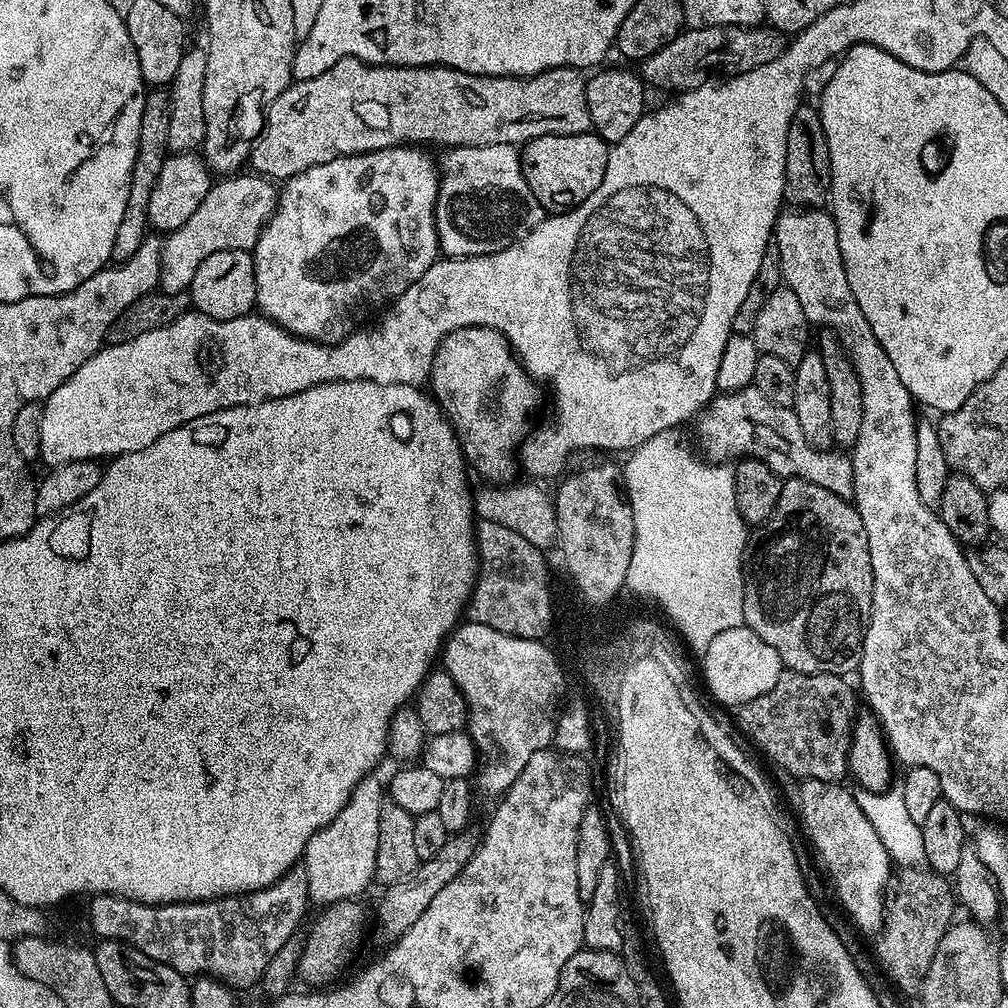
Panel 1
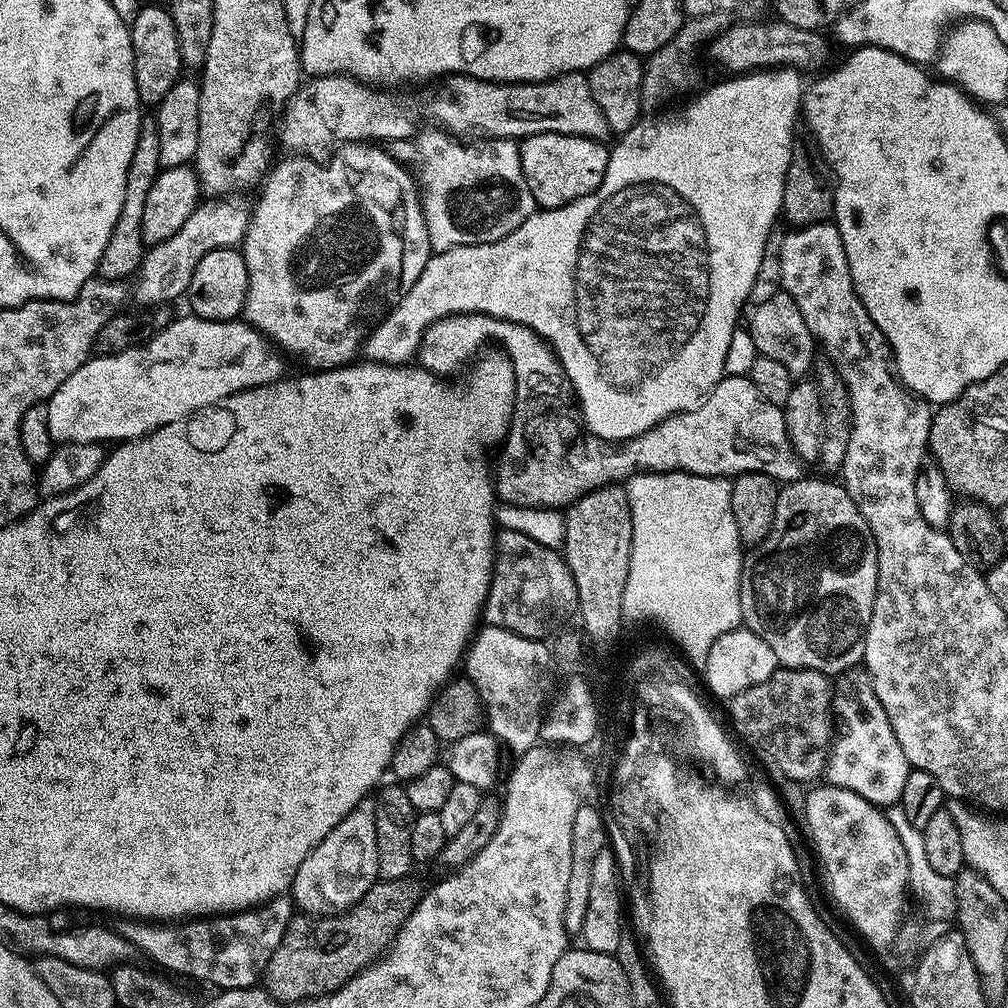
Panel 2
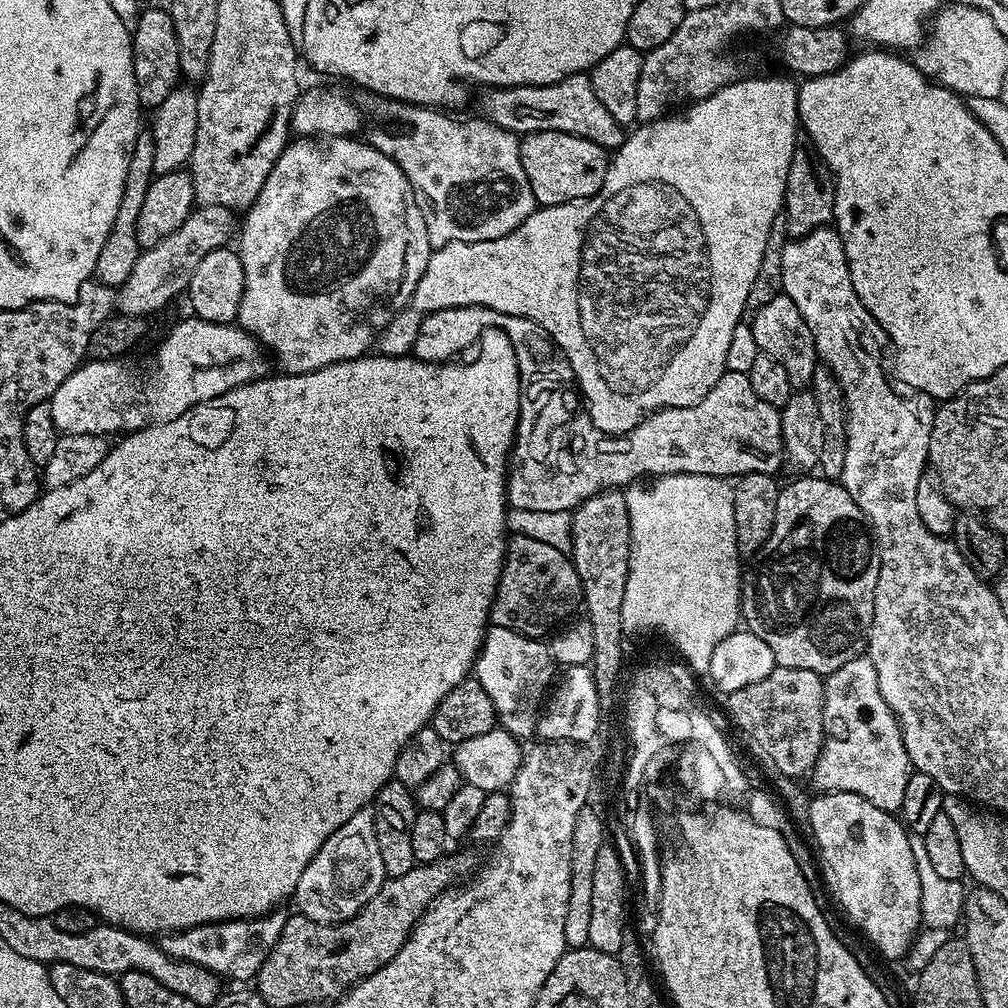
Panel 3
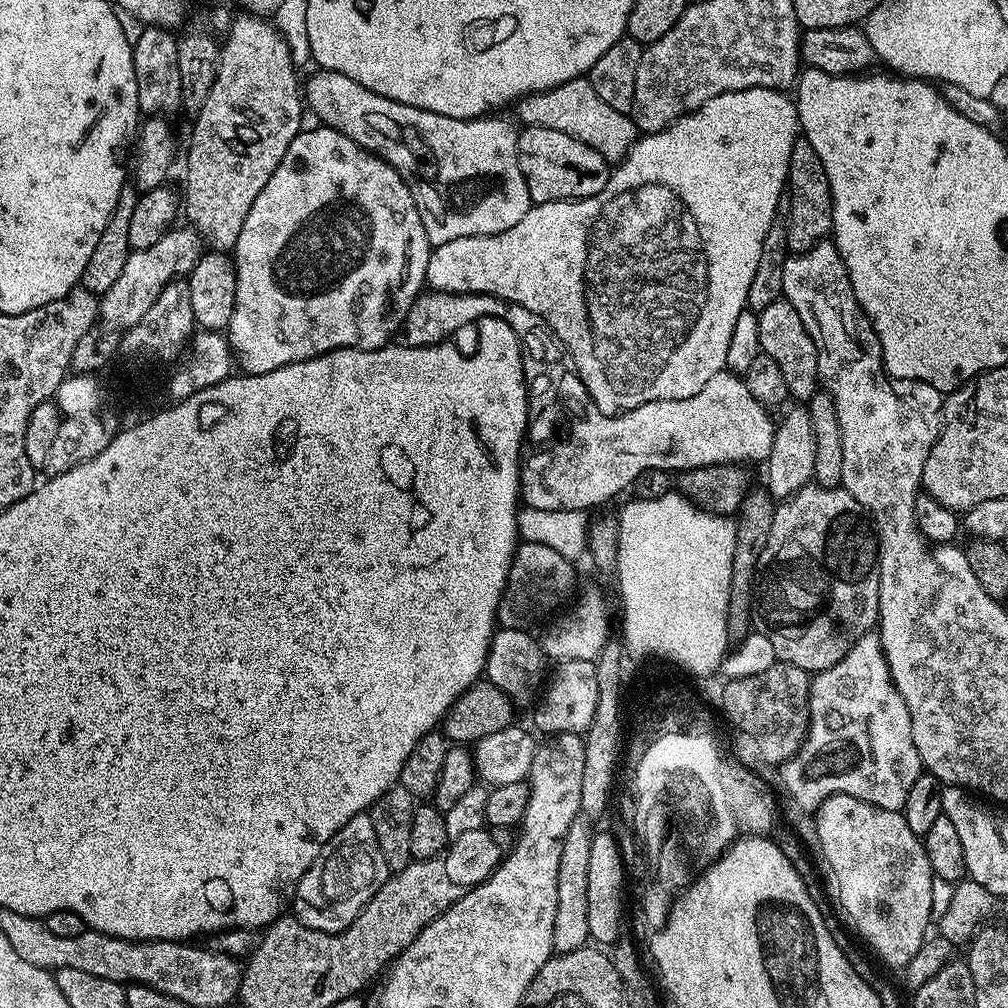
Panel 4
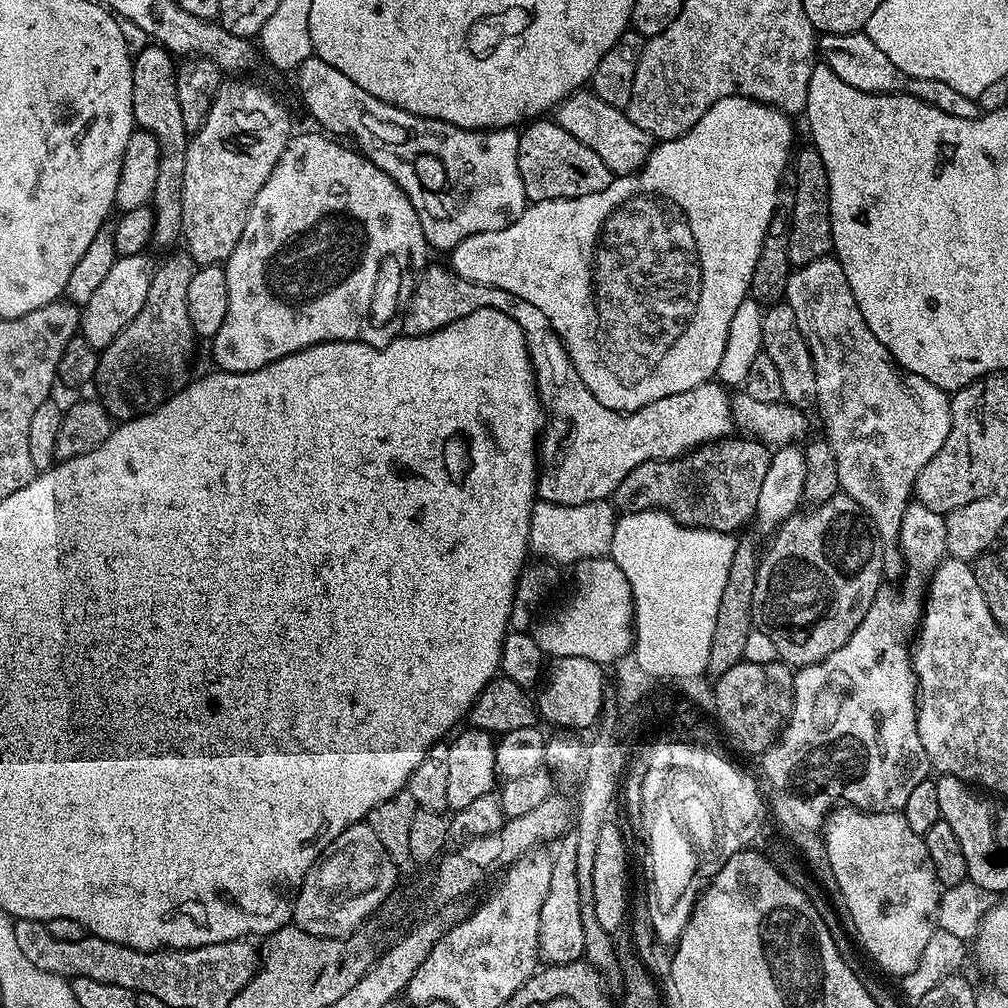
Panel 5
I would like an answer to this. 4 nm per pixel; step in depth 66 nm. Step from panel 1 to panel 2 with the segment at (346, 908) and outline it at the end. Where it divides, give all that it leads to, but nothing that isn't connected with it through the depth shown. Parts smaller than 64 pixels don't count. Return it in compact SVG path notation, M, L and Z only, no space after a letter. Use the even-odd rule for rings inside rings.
M380 880L355 906L345 912L337 912L335 916L309 918L304 914L293 915L287 934L268 963L268 995L274 1000L306 1000L310 996L328 996L369 964L375 964L392 947L400 928L408 921L408 915L416 909L418 891L408 883L404 880Z

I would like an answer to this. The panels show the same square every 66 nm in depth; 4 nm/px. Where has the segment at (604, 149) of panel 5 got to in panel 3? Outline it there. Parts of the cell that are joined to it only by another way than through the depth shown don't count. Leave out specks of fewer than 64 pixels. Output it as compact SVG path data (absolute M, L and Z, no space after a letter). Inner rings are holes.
M585 73L563 76L558 82L546 86L518 86L517 88L494 88L485 91L480 100L483 119L497 124L507 132L527 134L529 132L561 132L586 138L598 146L615 150L626 135L625 129L610 118L606 106L594 98L592 81Z

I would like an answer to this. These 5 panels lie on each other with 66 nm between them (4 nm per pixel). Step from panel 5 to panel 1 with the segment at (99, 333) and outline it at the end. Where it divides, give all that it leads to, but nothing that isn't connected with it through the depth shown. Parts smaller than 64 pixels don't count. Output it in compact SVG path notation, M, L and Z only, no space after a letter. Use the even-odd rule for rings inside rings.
M233 174L213 183L202 206L198 206L178 230L167 233L160 250L159 291L188 292L198 266L202 266L210 254L218 254L218 250L237 248L247 252L255 249L262 230L276 210L278 188L271 179L259 174L244 175Z

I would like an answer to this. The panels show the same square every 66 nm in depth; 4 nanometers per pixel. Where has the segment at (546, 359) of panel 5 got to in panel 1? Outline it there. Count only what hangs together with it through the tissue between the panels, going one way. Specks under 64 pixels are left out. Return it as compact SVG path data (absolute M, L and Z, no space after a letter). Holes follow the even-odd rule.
M456 328L441 342L436 356L432 360L431 395L442 405L442 411L447 416L449 425L459 433L458 439L465 461L471 465L474 472L474 467L476 467L477 474L485 476L485 481L488 484L510 484L517 479L516 468L518 472L518 464L514 457L518 450L510 450L510 453L508 450L500 450L500 442L504 436L496 434L496 428L490 428L490 422L488 422L490 412L504 414L502 403L493 402L493 400L500 390L506 390L504 376L512 374L516 359L511 344L498 330L493 328ZM755 386L717 395L700 413L695 424L696 436L700 439L699 451L709 461L761 460L782 478L814 482L814 486L822 486L822 490L830 490L845 498L852 496L854 470L851 455L840 450L815 448L802 435L802 426L798 426L798 418L791 408L779 408Z

